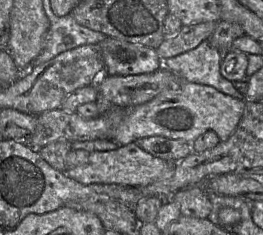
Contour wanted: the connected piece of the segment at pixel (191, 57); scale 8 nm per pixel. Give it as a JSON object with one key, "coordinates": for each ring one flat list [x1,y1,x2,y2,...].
{"coordinates":[[203,41,188,52,163,60,163,67,183,80,214,87,226,95,242,100,243,95,235,89,233,82,221,75,222,55,209,41]]}

